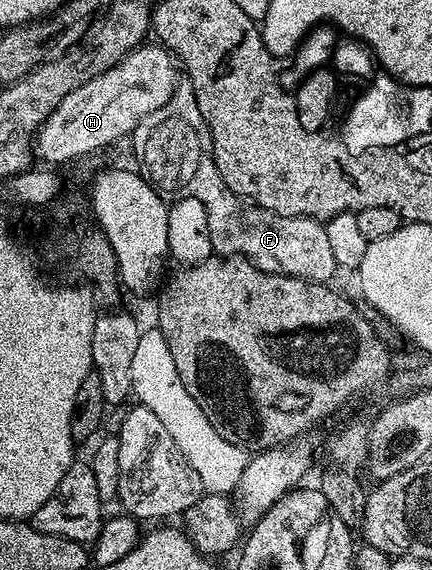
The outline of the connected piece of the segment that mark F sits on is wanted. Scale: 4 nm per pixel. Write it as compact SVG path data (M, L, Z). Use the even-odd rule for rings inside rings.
M187 81L178 82L171 97L155 113L143 117L134 129L131 142L133 142L133 155L141 162L140 170L144 179L169 201L195 197L203 201L203 209L207 209L207 229L211 229L213 249L218 256L241 255L259 269L274 271L276 275L290 275L296 279L305 279L308 283L330 282L329 278L339 271L335 256L331 253L330 242L325 232L326 224L307 217L283 217L271 213L267 209L246 201L238 195L232 186L225 184L221 176L222 168L213 156L213 138L209 127L203 121L203 113L199 113L199 101L195 97L195 89Z

